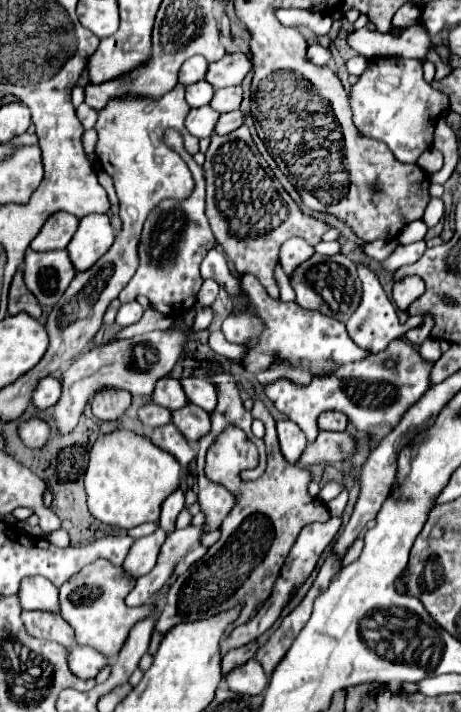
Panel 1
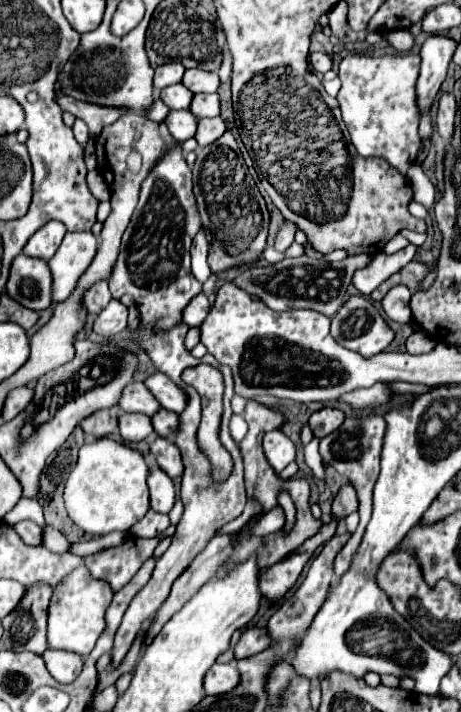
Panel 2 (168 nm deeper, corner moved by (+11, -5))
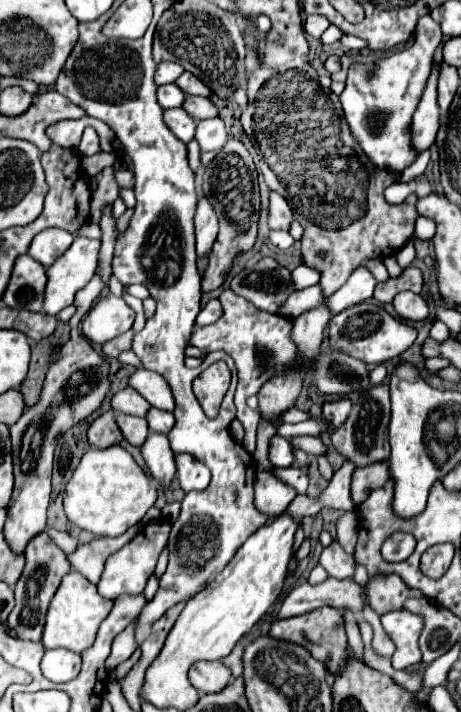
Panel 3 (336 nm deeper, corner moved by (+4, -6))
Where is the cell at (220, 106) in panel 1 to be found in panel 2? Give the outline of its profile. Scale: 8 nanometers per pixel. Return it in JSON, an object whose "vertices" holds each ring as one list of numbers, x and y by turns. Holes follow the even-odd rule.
{"vertices":[[198,93,198,95,194,95,190,111,196,117,218,117,220,115,220,97,218,97,218,93]]}

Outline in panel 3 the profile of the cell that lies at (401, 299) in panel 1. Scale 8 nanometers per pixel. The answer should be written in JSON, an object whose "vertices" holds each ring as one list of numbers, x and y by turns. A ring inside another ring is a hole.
{"vertices":[[399,292,393,300,393,306,395,306,395,312,401,318,413,320,413,322,425,320,427,314,429,314,425,300,419,294,413,294,413,292]]}

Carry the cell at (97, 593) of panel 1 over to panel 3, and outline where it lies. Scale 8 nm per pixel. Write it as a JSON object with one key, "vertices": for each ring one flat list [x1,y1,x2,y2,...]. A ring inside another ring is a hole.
{"vertices":[[69,572,67,576,63,576,61,586,57,588,57,592,49,604,41,644,45,648,67,648,73,652,83,652,85,648,89,648,93,644,99,624,107,618,111,608,113,608,113,602,103,598,97,592,95,584,91,584,79,572]]}

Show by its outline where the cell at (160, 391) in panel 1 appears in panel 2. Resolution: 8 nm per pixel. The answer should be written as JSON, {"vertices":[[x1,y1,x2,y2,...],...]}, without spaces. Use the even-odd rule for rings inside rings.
{"vertices":[[130,383,122,397,120,397,120,409,126,413,144,413,144,415,154,415,160,411,160,403,156,403,156,397,144,383]]}

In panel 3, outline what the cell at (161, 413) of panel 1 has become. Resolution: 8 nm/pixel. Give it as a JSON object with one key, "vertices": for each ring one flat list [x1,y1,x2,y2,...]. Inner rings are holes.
{"vertices":[[117,414,115,416,125,440,133,446,141,446,143,440,147,438,147,420,145,418,139,418,139,416,127,416,127,414]]}

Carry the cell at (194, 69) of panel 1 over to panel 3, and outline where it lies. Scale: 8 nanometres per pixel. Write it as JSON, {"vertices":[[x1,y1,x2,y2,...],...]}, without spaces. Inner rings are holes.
{"vertices":[[161,62,155,72,155,84,159,84,159,86,169,84,169,82,177,80,181,72,183,72,183,66,179,66,175,62]]}

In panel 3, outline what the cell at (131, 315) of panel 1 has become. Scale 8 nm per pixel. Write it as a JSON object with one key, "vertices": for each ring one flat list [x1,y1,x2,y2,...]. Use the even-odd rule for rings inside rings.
{"vertices":[[103,296,81,320,81,332,89,342,105,344,127,332,133,326,133,320,135,312,123,298]]}

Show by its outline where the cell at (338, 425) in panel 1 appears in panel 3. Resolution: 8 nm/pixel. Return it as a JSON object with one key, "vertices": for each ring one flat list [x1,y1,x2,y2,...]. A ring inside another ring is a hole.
{"vertices":[[339,398,339,400,331,400,323,404,323,418,331,424,331,430,335,430,337,426,341,426,345,422,345,418,351,412,351,400,349,398]]}

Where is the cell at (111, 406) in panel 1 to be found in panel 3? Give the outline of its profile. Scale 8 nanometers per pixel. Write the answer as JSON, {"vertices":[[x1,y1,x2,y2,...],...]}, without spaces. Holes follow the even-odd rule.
{"vertices":[[109,410,109,412,105,412,93,420,93,424,87,430,87,438,89,438,91,446,103,450,103,448,115,446,123,440,123,434,121,434,113,416,115,416,115,412]]}

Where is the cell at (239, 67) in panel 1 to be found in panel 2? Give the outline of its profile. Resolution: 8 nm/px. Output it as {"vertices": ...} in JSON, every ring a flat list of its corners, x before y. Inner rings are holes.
{"vertices":[[186,69,182,83,192,91,192,93,214,93,220,87,220,77,214,71,204,71,204,69]]}

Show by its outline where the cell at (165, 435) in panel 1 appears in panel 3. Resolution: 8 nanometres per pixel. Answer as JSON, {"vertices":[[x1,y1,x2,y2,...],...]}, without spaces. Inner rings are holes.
{"vertices":[[177,454,175,462,177,462,177,478,185,494,191,490,207,488,207,484,211,482,211,470,205,464,201,464,189,454]]}

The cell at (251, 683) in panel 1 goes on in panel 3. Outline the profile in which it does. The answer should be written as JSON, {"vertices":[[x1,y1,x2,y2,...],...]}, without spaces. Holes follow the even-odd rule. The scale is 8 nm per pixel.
{"vertices":[[205,660,203,662,195,662,187,676,191,678,191,684,197,688,199,694,219,692,231,680,229,668,223,666,219,660,217,662,205,662]]}

